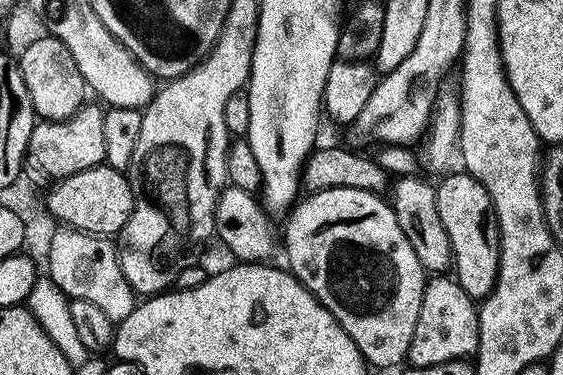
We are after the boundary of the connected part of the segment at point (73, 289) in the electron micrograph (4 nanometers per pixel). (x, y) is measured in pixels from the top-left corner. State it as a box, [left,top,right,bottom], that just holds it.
[47,226,137,322]

